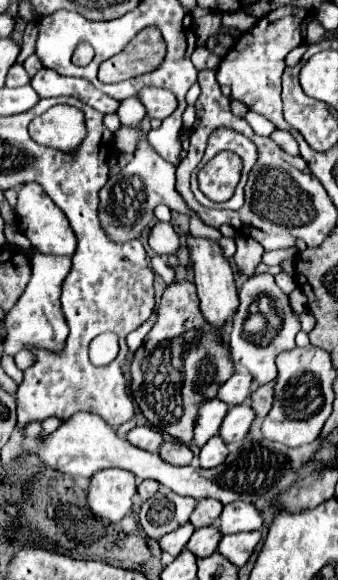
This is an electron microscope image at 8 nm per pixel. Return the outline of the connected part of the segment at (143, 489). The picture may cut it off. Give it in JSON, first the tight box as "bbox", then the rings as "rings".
{"bbox":[138,480,160,500],"rings":[[[146,480],[146,482],[140,482],[140,484],[138,484],[138,496],[140,496],[142,500],[148,500],[150,496],[154,496],[154,494],[156,494],[158,486],[160,486],[160,484],[156,484],[154,480]]]}

